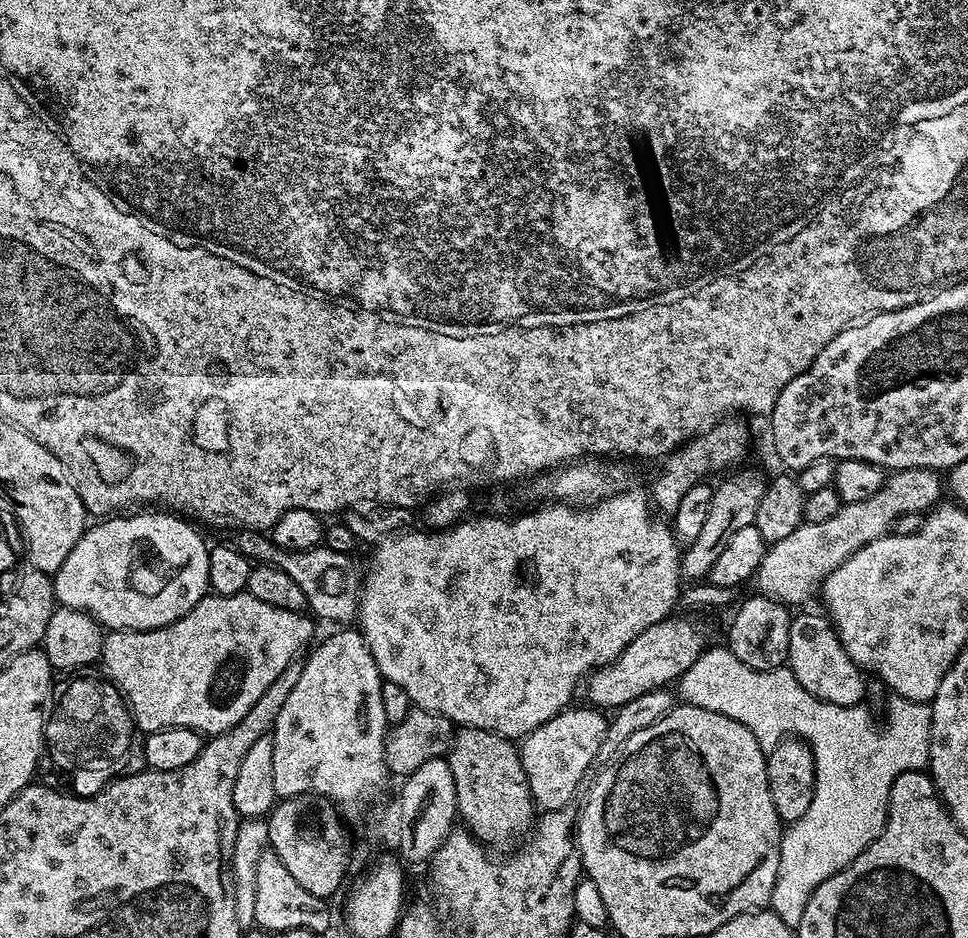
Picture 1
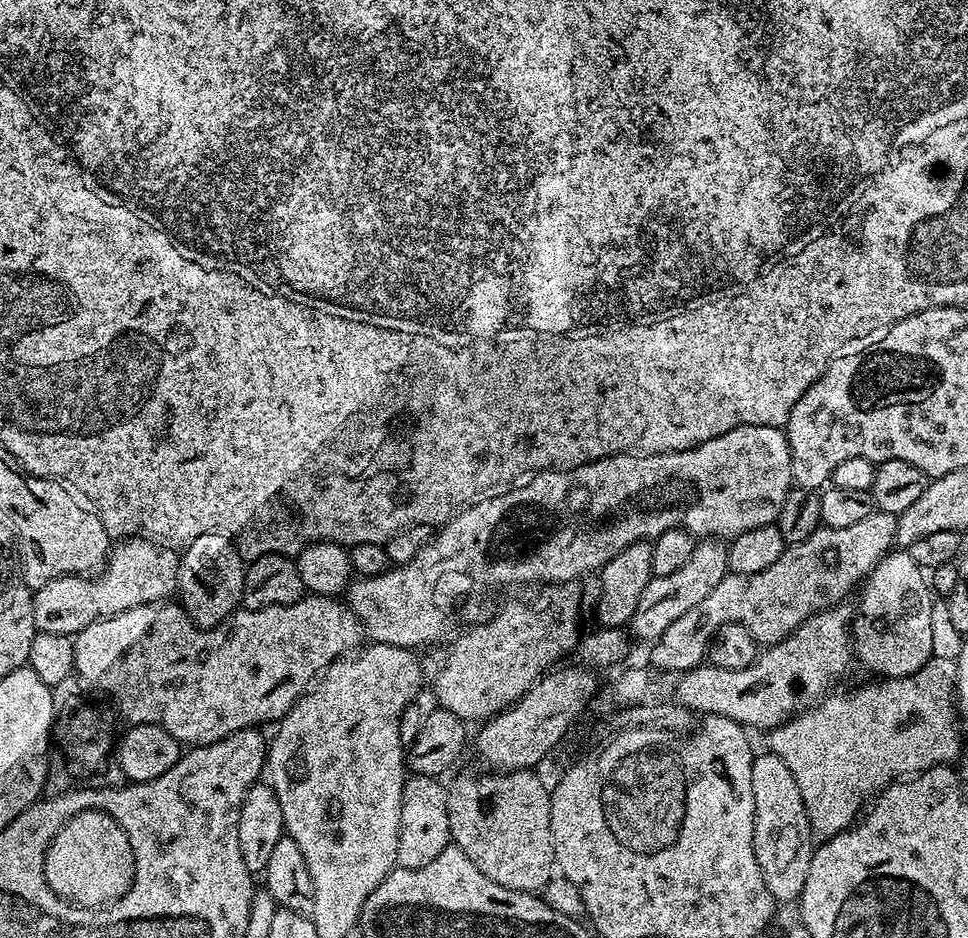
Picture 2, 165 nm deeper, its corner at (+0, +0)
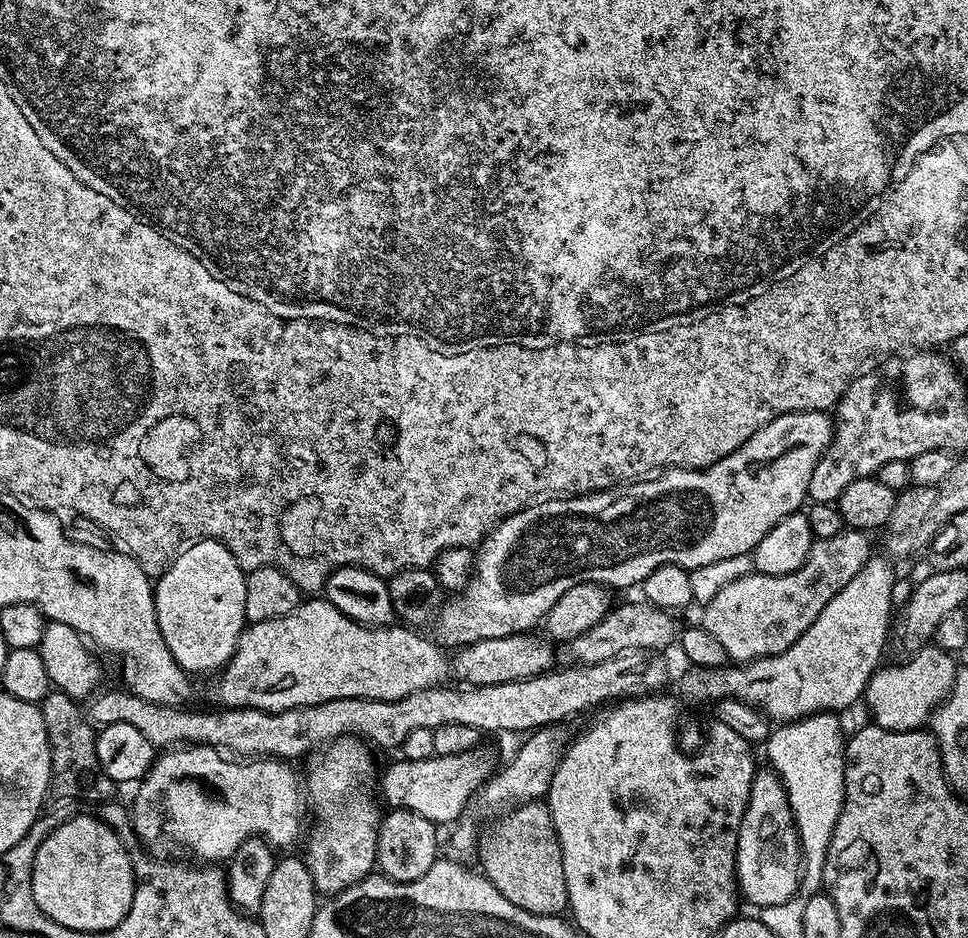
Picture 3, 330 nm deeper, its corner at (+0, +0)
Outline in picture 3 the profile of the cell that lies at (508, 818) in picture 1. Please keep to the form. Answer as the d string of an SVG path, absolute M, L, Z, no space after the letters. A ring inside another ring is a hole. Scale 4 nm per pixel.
M532 800L528 804L519 804L512 811L503 813L497 820L500 821L478 840L479 867L483 876L498 890L498 894L502 894L502 898L514 902L514 906L522 906L522 910L530 910L530 914L561 915L568 908L566 874L562 870L562 846L558 842L558 834L554 830L547 803Z

